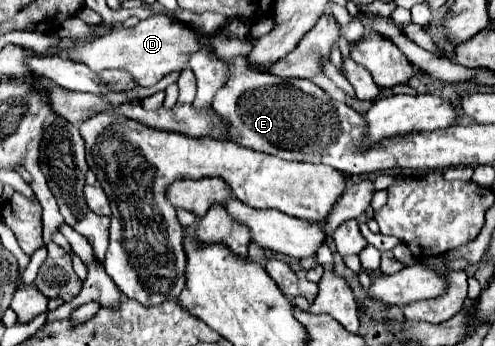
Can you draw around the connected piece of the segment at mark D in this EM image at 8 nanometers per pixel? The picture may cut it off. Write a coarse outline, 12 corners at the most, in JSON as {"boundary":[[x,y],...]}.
{"boundary":[[168,16],[114,28],[68,52],[92,72],[124,70],[152,86],[212,56],[246,56],[252,38],[202,38]]}

